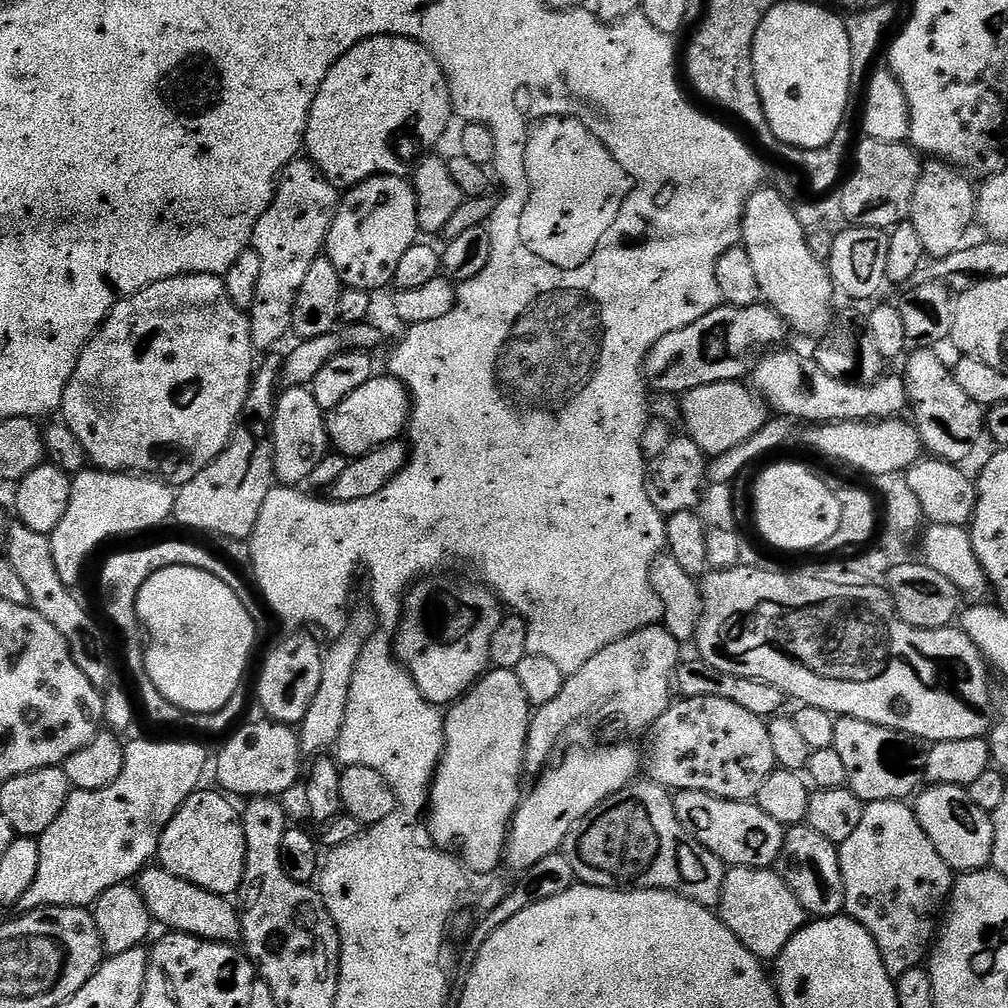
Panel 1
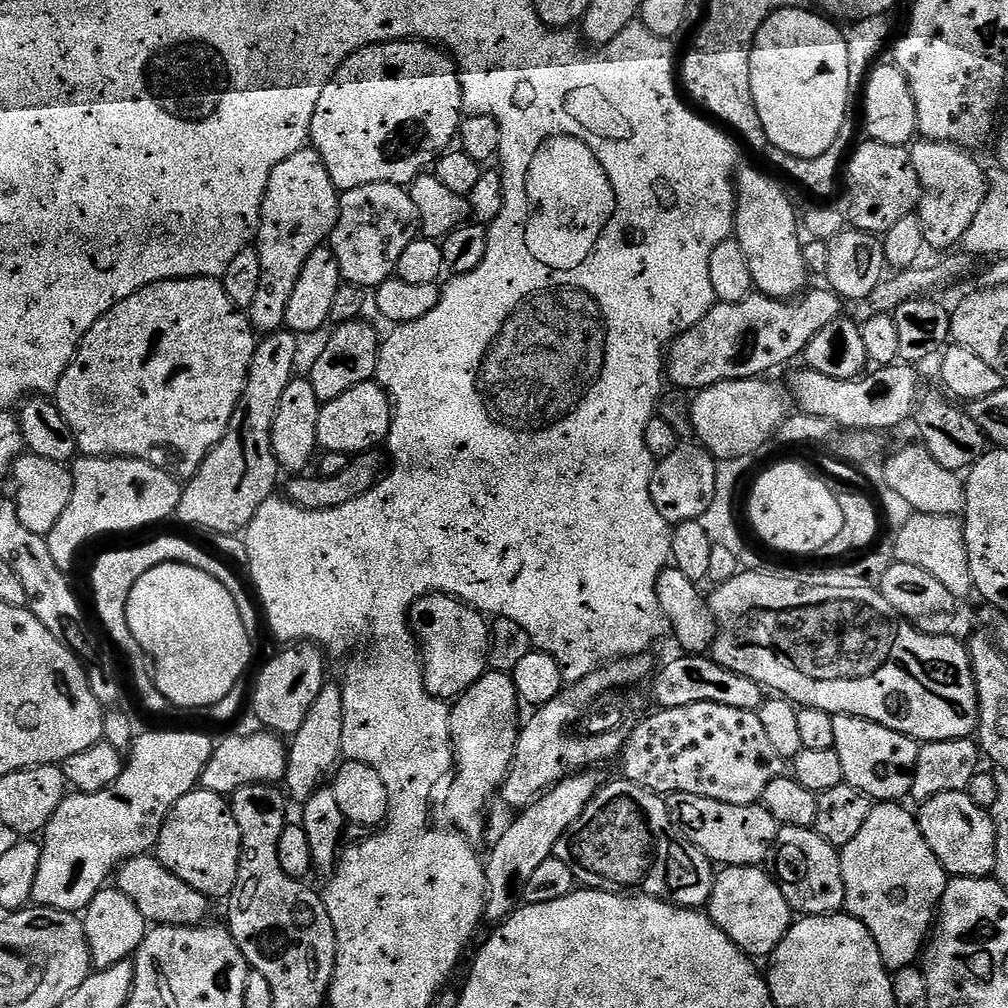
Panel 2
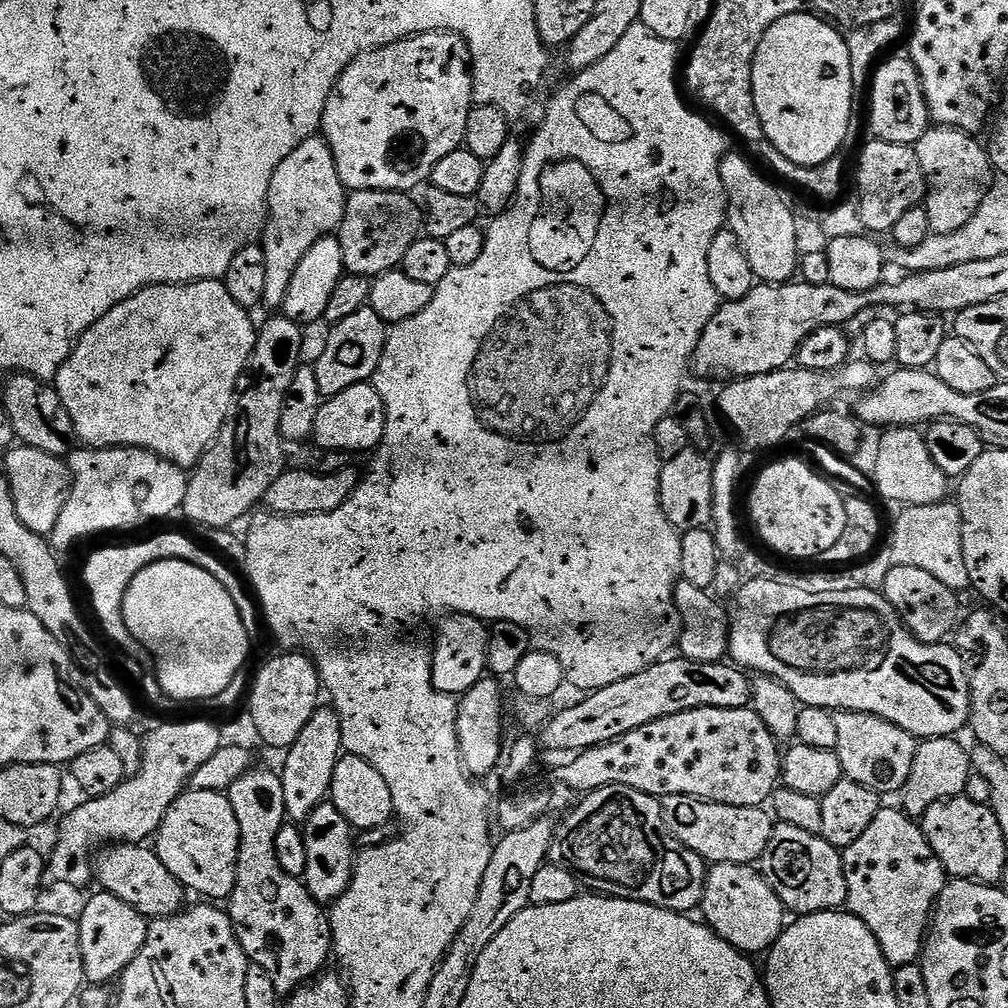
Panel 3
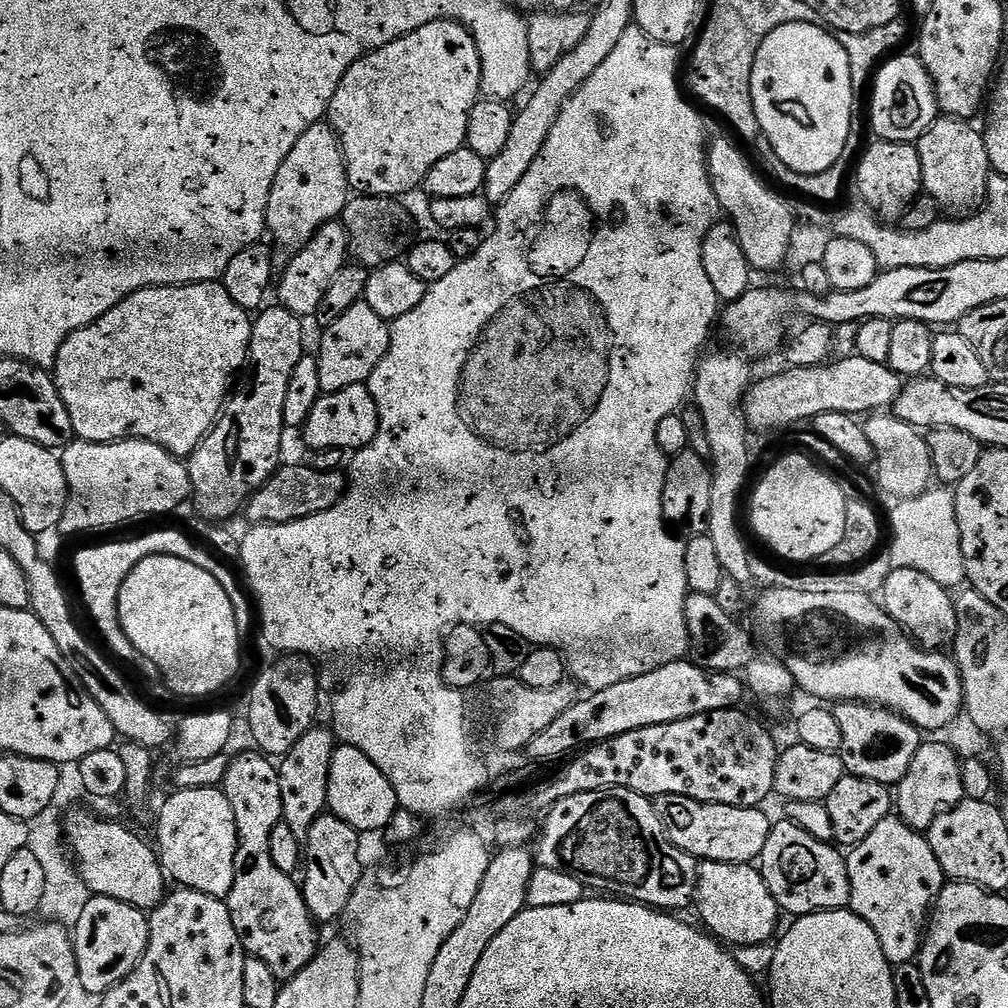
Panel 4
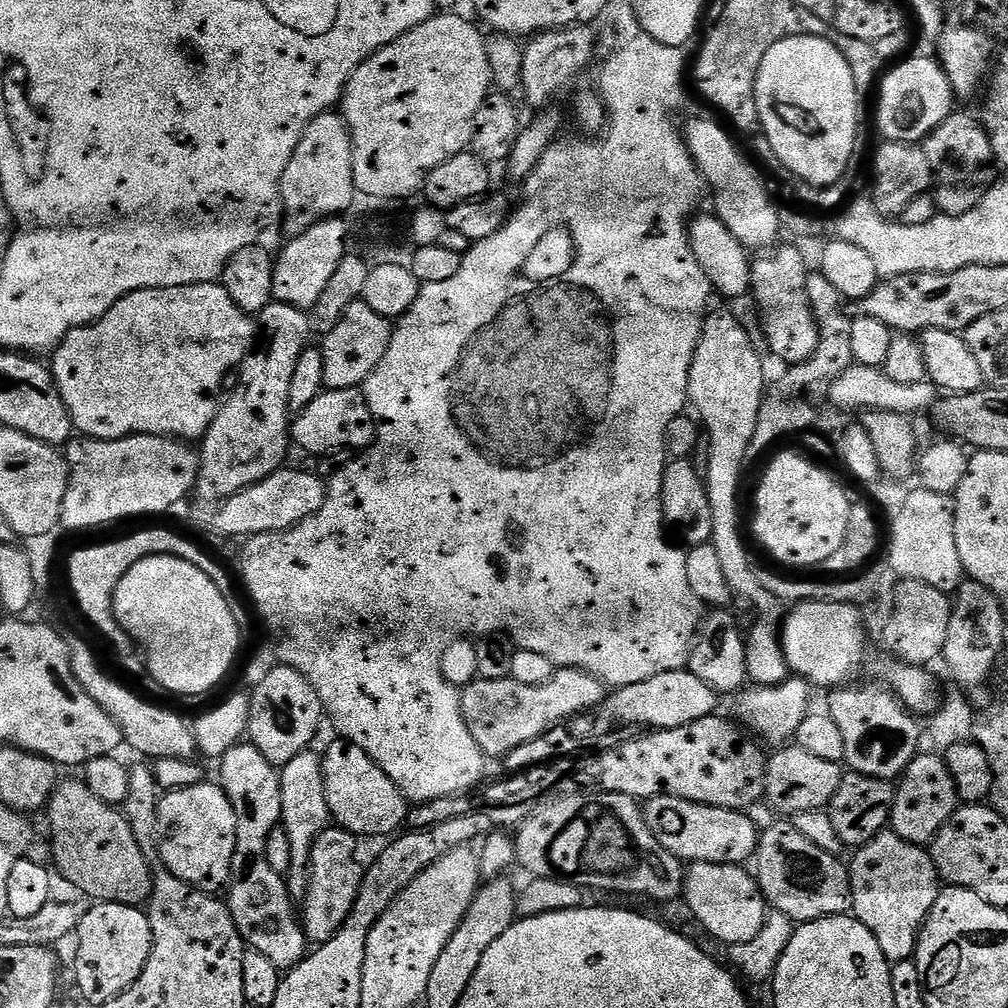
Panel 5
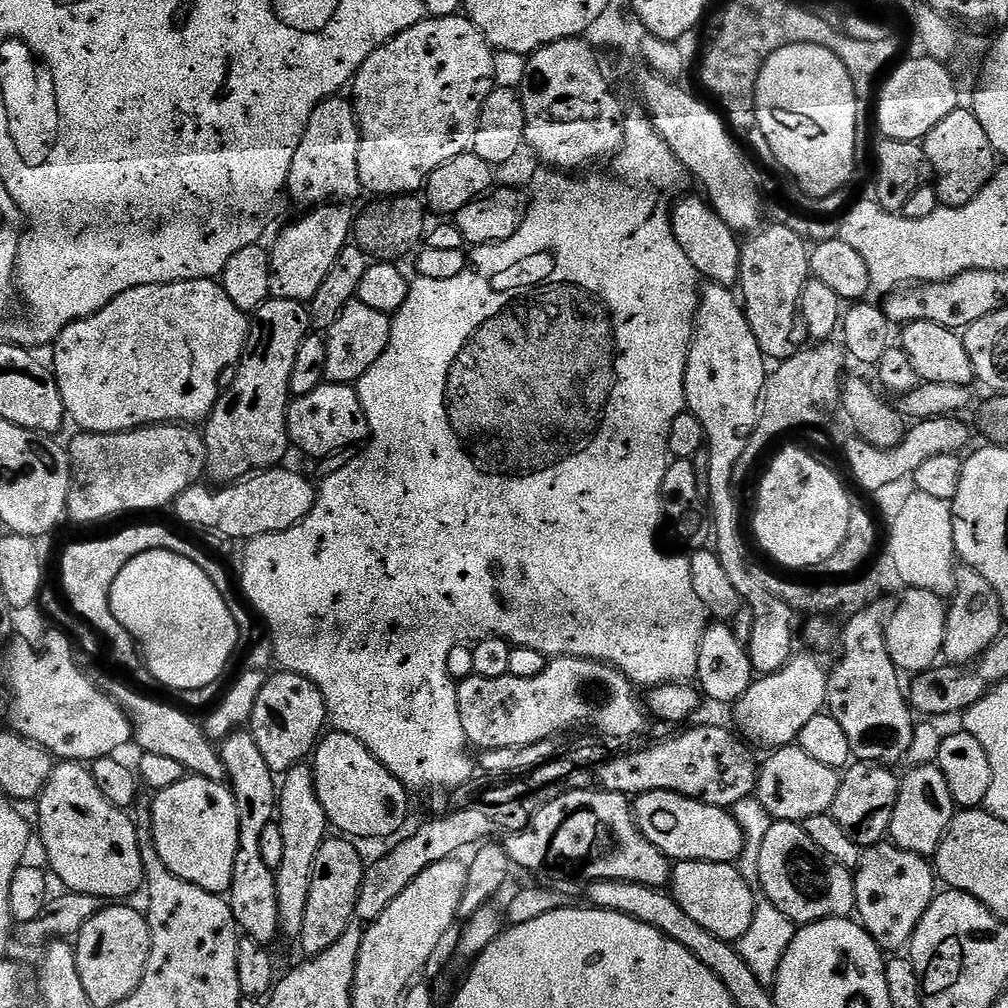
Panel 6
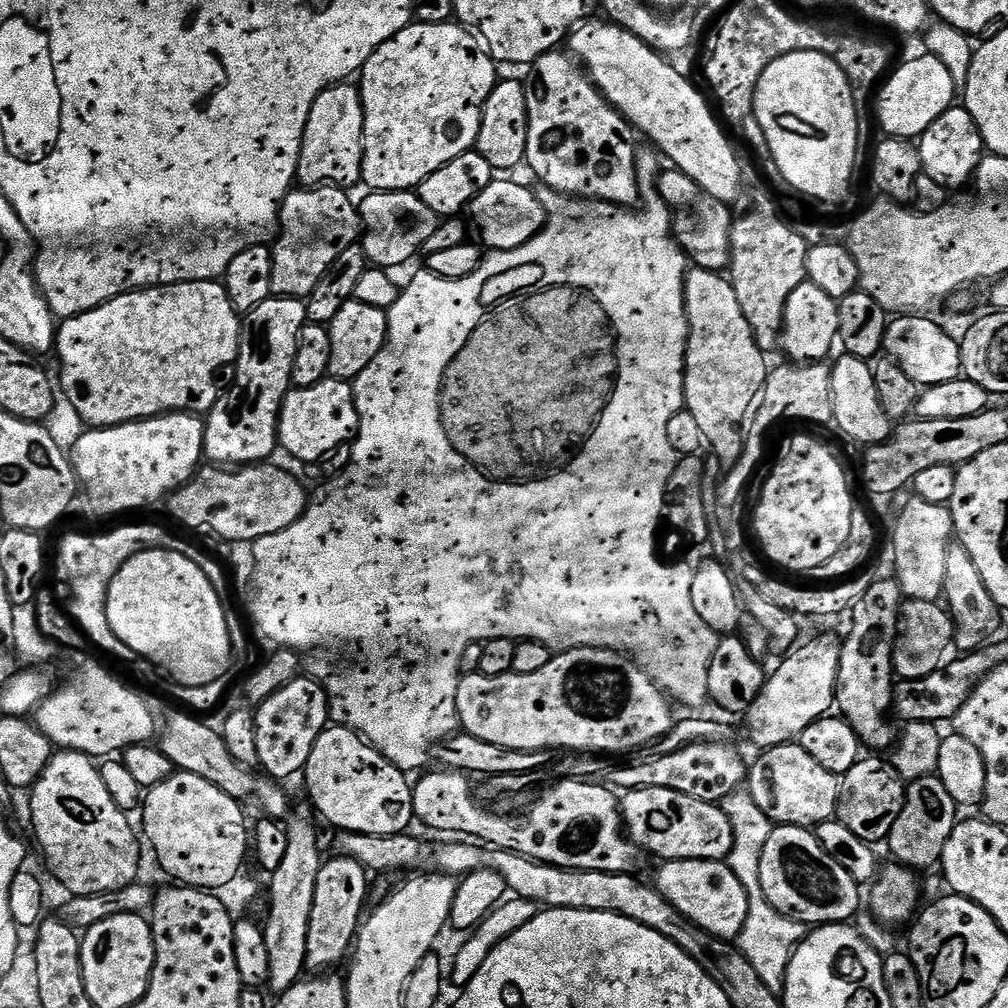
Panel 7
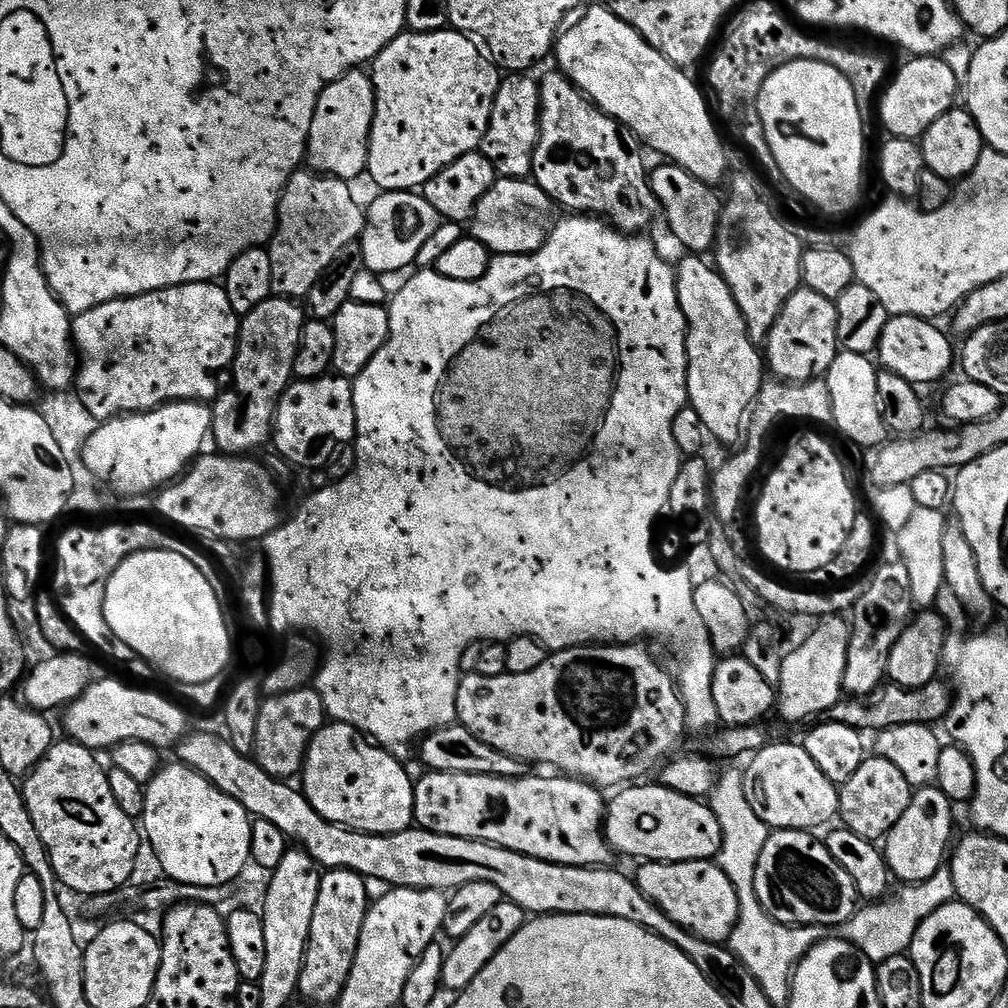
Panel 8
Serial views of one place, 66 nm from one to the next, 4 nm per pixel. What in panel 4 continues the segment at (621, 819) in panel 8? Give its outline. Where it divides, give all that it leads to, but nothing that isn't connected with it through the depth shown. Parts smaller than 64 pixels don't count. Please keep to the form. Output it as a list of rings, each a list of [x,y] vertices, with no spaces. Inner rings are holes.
[[[658,796],[654,803],[670,842],[700,862],[713,860],[727,864],[752,864],[759,861],[762,846],[766,846],[766,838],[770,838],[773,826],[773,821],[768,820],[767,814],[760,808],[703,804],[685,796]]]

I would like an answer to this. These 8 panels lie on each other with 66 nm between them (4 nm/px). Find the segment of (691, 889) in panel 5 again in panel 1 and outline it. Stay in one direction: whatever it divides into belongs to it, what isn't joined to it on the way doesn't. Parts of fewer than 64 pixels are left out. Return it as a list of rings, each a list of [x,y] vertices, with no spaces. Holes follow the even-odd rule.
[[[734,868],[724,873],[722,898],[718,909],[720,921],[732,931],[761,962],[775,961],[781,950],[806,923],[804,907],[794,898],[790,886],[772,868]]]

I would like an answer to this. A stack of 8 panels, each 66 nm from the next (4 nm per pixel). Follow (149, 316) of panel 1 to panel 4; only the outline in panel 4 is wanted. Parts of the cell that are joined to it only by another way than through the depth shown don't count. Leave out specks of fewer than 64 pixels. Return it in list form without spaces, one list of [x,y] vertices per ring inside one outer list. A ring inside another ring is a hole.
[[[223,283],[211,284],[174,284],[167,288],[139,288],[122,302],[114,306],[102,318],[98,318],[90,326],[78,330],[60,347],[54,365],[54,379],[58,386],[58,394],[62,402],[66,402],[66,410],[70,410],[70,422],[74,422],[77,437],[90,444],[112,444],[115,440],[145,440],[162,446],[181,458],[191,457],[207,438],[229,399],[228,387],[232,384],[232,375],[248,364],[248,347],[252,341],[253,317],[245,312],[230,294],[226,294]]]

